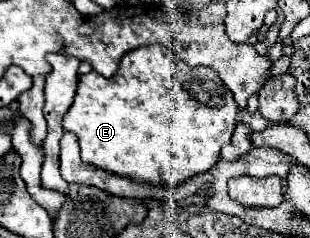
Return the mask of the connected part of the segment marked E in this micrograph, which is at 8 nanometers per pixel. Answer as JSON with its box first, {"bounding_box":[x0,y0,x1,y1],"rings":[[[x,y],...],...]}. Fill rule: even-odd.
{"bounding_box":[62,46,236,188],"rings":[[[144,46],[128,52],[111,78],[104,78],[98,72],[80,76],[74,104],[66,112],[62,126],[78,136],[84,162],[138,182],[144,180],[148,184],[176,188],[190,176],[208,172],[216,166],[220,150],[230,142],[236,122],[236,102],[216,70],[208,66],[192,68],[164,46]]]}

